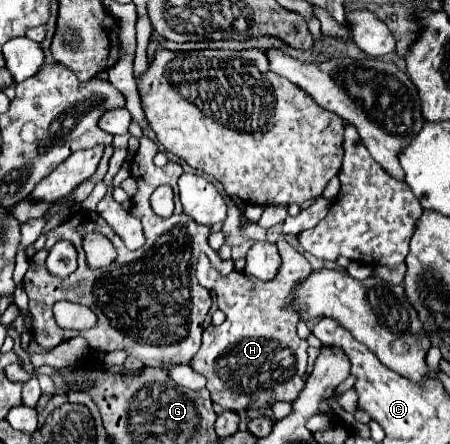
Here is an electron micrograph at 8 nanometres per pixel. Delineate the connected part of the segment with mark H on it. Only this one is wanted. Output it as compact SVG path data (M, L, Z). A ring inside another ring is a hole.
M285 238L277 240L277 248L281 254L281 270L269 282L261 282L259 278L237 270L221 276L209 264L205 254L201 254L197 262L197 280L201 286L215 292L225 322L221 326L205 328L201 350L193 358L191 366L207 378L211 400L225 410L263 410L269 408L273 400L293 402L305 386L307 340L301 340L295 334L299 314L291 312L283 304L295 282L311 272L311 264Z

